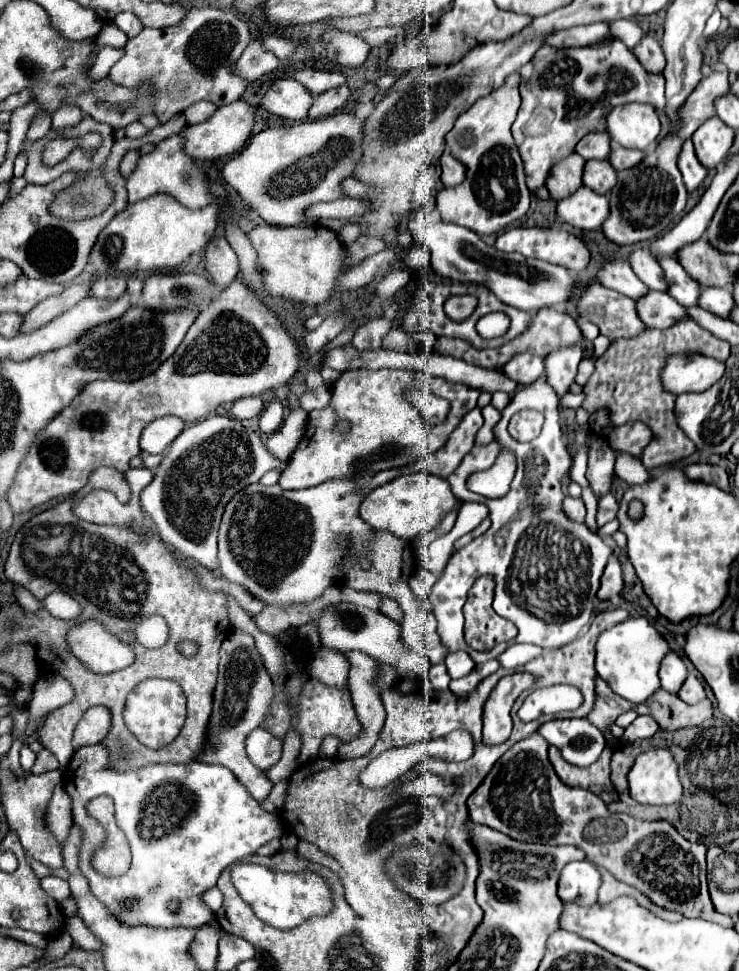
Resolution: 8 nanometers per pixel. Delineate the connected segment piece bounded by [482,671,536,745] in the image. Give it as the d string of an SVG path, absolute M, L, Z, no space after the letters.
M516 671L498 681L496 689L490 693L484 705L484 743L498 745L502 743L513 729L510 715L516 697L536 683L536 675Z

